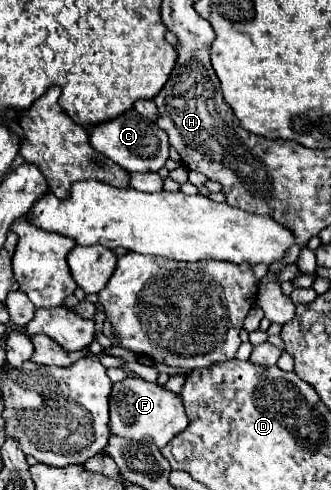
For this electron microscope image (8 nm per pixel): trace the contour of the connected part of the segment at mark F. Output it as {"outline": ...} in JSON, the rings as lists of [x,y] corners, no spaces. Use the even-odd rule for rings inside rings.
{"outline":[[[127,376],[125,380],[113,384],[109,398],[109,412],[111,412],[109,422],[111,432],[133,440],[147,440],[157,444],[159,448],[163,448],[175,434],[183,432],[183,428],[189,424],[179,394],[167,390],[165,386],[145,382],[139,376]]]}

